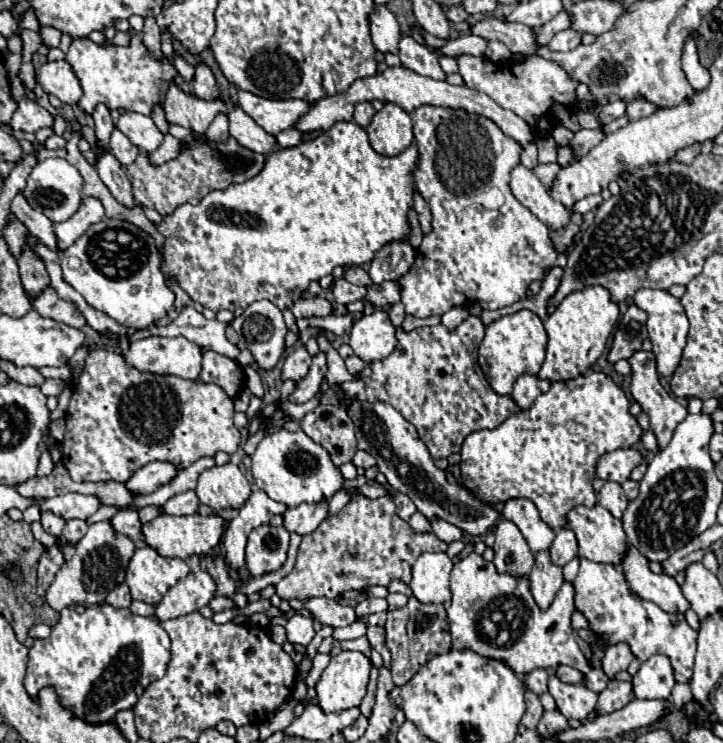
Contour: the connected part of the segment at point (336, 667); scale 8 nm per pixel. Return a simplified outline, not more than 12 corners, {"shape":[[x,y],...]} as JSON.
{"shape":[[340,651],[316,685],[326,711],[358,707],[372,661]]}

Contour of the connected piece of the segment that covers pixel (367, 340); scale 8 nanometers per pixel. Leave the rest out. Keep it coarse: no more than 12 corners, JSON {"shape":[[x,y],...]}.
{"shape":[[384,309],[354,321],[350,347],[366,363],[388,357],[396,327]]}

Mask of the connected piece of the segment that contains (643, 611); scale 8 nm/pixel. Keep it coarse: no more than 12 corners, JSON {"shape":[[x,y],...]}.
{"shape":[[580,559],[576,609],[636,659],[670,657],[690,681],[696,631]]}

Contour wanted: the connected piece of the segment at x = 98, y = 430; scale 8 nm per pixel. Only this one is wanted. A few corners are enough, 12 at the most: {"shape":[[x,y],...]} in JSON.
{"shape":[[90,351],[68,411],[74,481],[234,453],[220,385]]}

